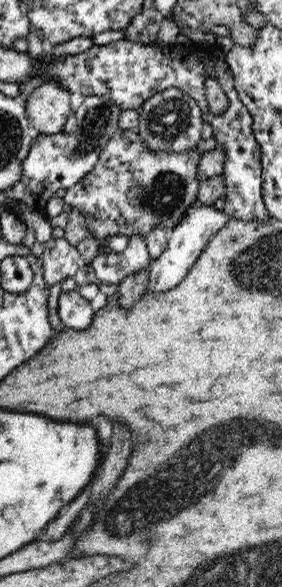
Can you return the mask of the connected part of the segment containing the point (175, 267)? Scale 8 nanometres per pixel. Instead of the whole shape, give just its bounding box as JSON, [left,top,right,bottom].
[147,204,229,292]

